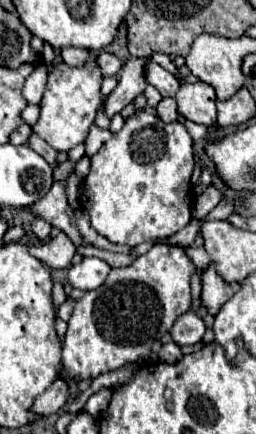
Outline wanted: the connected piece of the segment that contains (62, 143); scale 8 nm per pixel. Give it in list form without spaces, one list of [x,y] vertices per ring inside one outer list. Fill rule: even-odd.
[[[95,60],[87,64],[85,68],[69,68],[65,62],[55,64],[49,70],[49,80],[47,88],[41,100],[41,116],[37,124],[33,126],[33,132],[39,134],[47,144],[51,144],[57,152],[69,152],[75,148],[81,140],[87,138],[91,124],[95,122],[95,114],[101,108],[101,88],[103,76],[99,72],[99,66]]]

